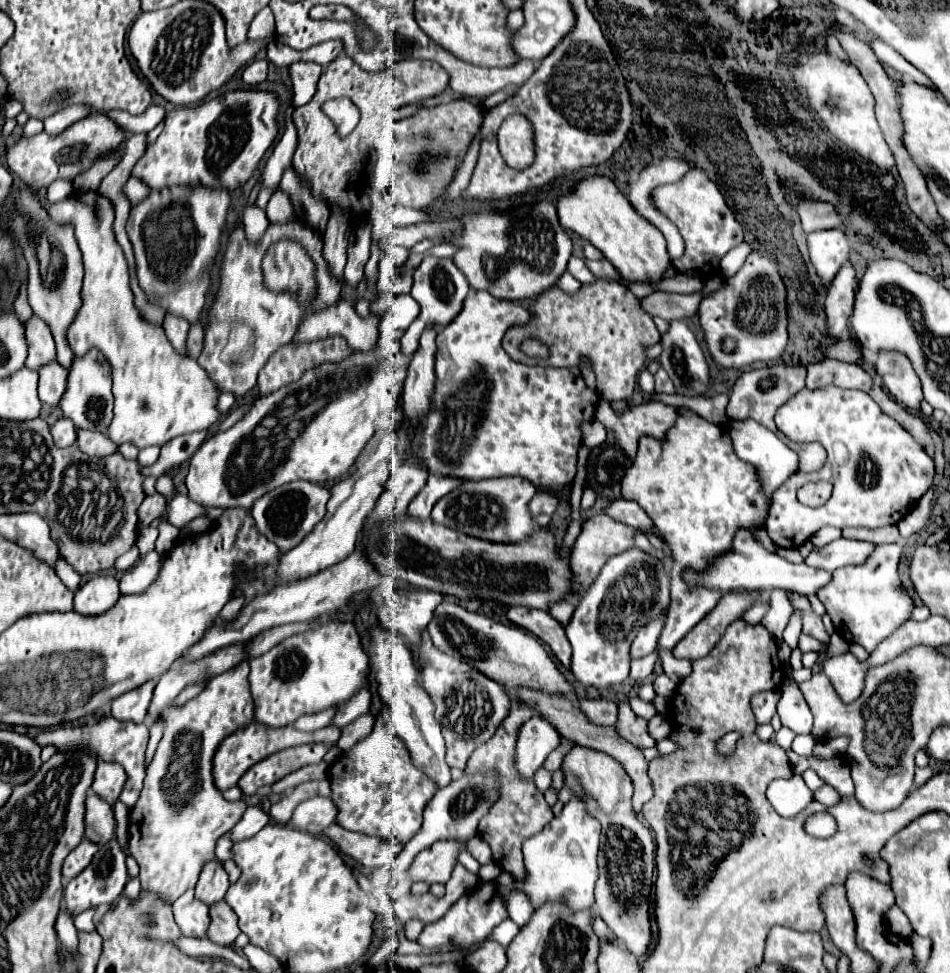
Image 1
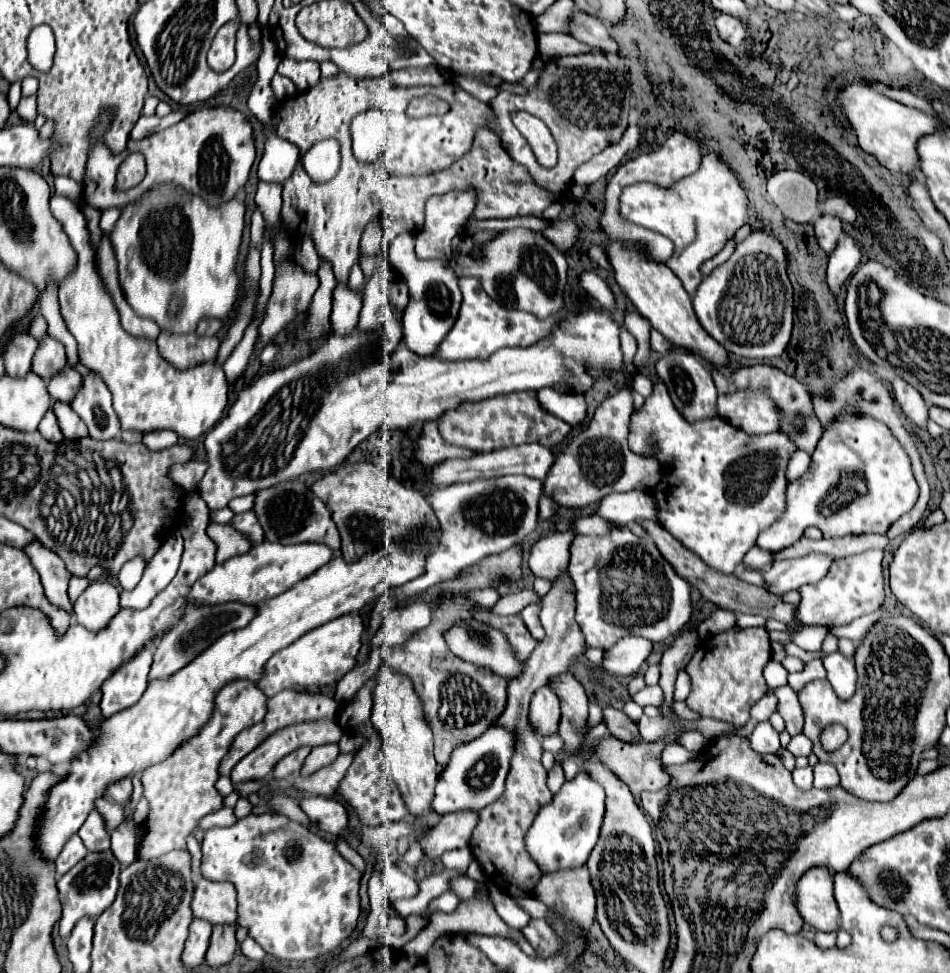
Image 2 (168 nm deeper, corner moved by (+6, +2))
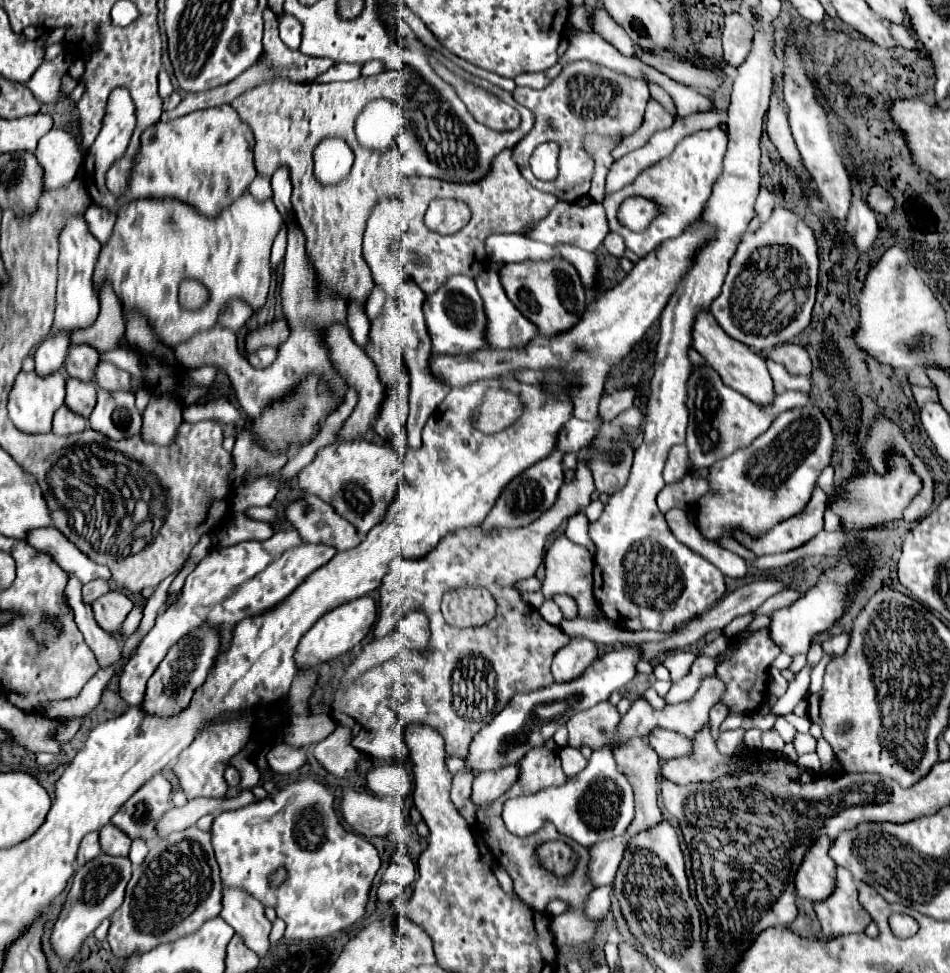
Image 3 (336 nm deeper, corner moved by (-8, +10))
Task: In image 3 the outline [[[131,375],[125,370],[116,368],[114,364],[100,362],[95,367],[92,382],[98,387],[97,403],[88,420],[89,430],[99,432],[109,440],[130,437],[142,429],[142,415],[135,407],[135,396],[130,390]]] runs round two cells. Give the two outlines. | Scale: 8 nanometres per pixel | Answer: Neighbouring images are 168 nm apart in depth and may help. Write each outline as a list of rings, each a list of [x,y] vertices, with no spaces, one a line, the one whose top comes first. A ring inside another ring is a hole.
[[[102,361],[95,367],[92,382],[96,387],[107,391],[131,390],[130,377],[129,372],[116,368],[112,363]]]
[[[98,388],[97,403],[88,420],[89,430],[99,432],[109,440],[130,437],[142,429],[142,415],[135,407],[135,396],[130,390],[107,391]]]

